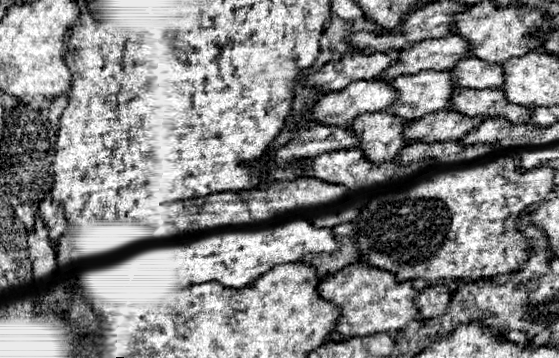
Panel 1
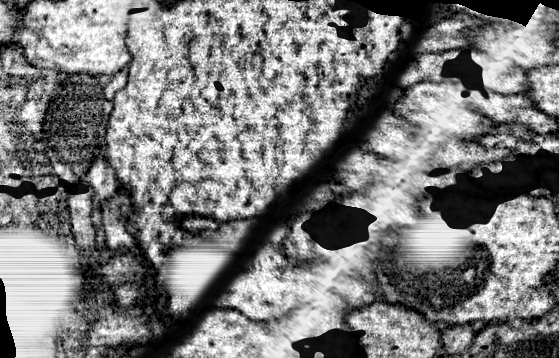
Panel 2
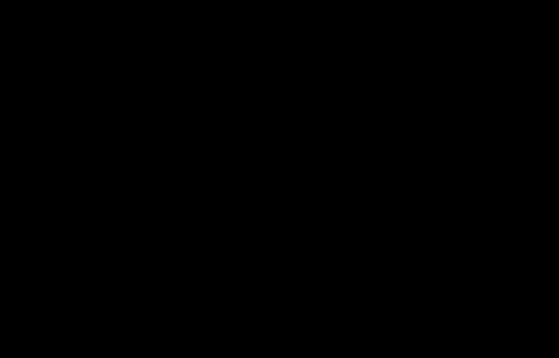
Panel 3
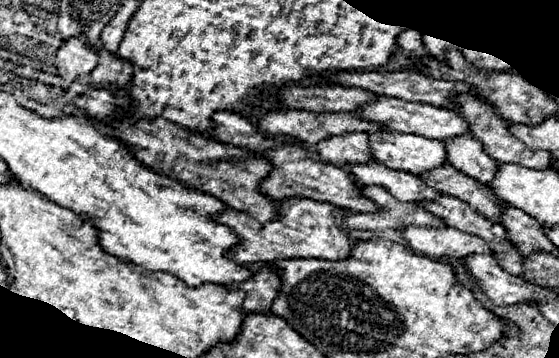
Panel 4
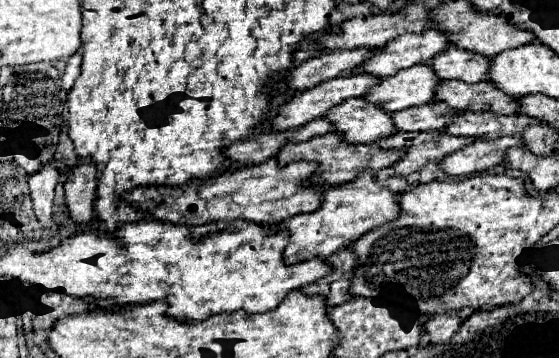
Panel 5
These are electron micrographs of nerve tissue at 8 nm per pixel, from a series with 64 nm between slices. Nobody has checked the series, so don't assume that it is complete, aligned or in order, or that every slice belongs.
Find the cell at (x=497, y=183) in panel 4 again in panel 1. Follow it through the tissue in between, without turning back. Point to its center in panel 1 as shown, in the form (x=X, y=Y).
(x=538, y=80)

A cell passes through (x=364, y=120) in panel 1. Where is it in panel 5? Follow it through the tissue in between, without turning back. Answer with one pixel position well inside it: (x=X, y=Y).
(x=362, y=124)

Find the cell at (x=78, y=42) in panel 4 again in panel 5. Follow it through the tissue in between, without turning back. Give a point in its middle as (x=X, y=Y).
(x=42, y=185)

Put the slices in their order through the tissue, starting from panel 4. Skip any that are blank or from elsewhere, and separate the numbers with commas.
4, 5, 2, 1

